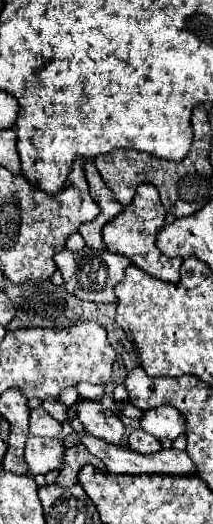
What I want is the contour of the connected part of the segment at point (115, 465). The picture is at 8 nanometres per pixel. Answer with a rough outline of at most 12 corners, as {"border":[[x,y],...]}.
{"border":[[84,436],[114,474],[194,474],[186,450],[138,454]]}

